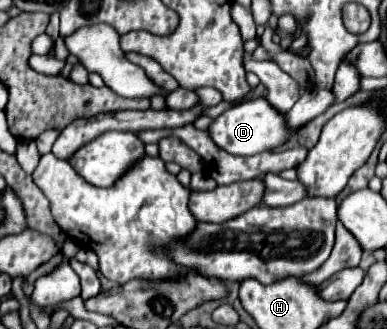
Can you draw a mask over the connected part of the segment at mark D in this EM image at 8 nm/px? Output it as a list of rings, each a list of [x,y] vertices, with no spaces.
[[[256,98],[254,102],[242,102],[224,110],[218,118],[214,118],[208,126],[208,134],[218,148],[236,154],[236,156],[254,156],[264,150],[274,150],[284,144],[290,132],[284,130],[284,116],[280,116],[264,98]]]

